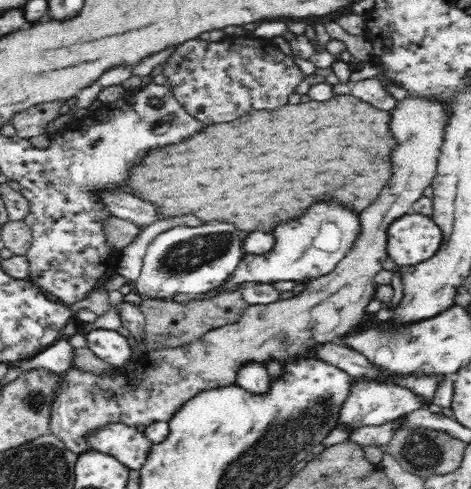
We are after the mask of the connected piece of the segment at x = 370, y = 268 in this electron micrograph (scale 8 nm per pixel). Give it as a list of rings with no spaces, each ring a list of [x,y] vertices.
[[[406,97],[398,101],[390,115],[392,115],[390,133],[396,141],[394,149],[390,151],[392,175],[390,175],[386,187],[382,189],[380,197],[368,209],[364,209],[360,213],[360,224],[362,224],[360,237],[356,239],[352,251],[346,255],[343,261],[338,263],[334,271],[306,283],[306,287],[296,296],[278,300],[276,303],[268,303],[268,305],[249,306],[237,323],[218,327],[216,330],[204,334],[200,339],[184,345],[184,347],[146,353],[133,373],[128,373],[128,380],[117,371],[114,376],[110,376],[109,373],[102,373],[102,376],[98,376],[95,373],[84,372],[74,366],[70,367],[68,371],[62,372],[65,381],[58,398],[52,405],[51,432],[62,440],[70,451],[77,454],[86,452],[85,435],[94,428],[99,428],[110,422],[122,422],[134,427],[155,421],[167,423],[184,402],[192,399],[194,395],[198,395],[200,391],[236,384],[238,368],[244,362],[254,360],[263,364],[267,359],[274,358],[282,365],[282,363],[294,358],[311,356],[310,351],[312,351],[313,345],[336,341],[336,338],[355,330],[366,312],[369,301],[375,297],[377,291],[376,275],[383,271],[382,264],[389,258],[387,255],[388,228],[396,219],[413,213],[411,209],[414,202],[423,196],[424,189],[431,186],[433,177],[436,175],[447,111],[445,105],[439,101],[433,101],[433,99],[424,101],[423,99]]]

